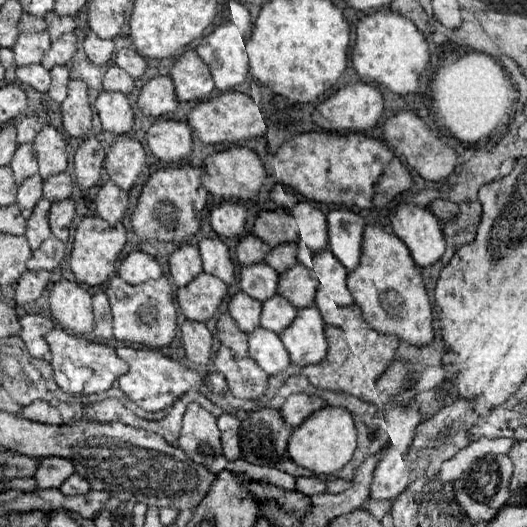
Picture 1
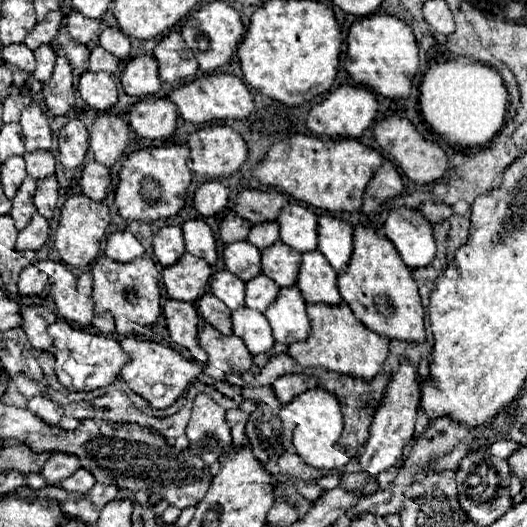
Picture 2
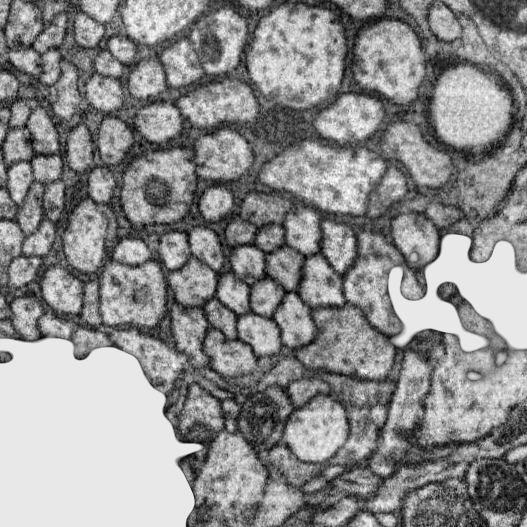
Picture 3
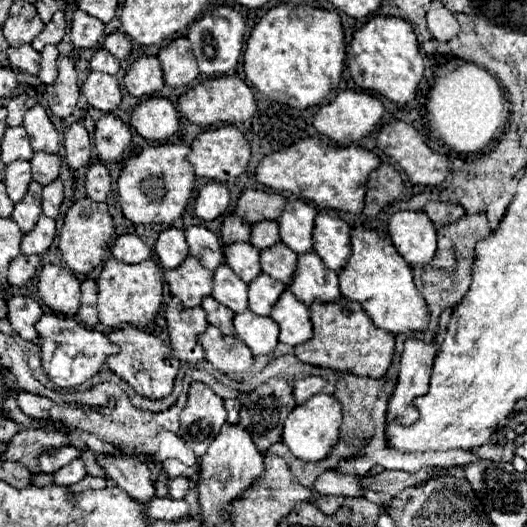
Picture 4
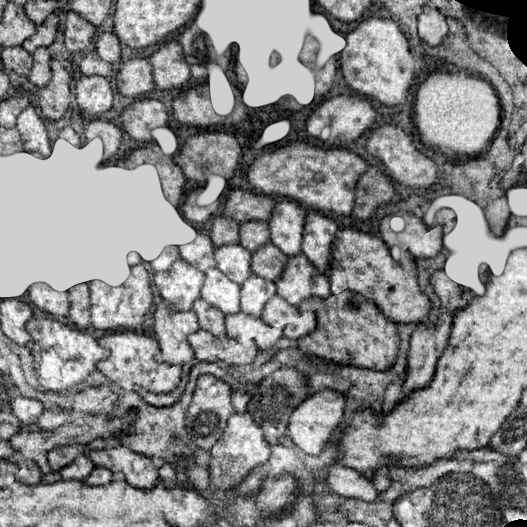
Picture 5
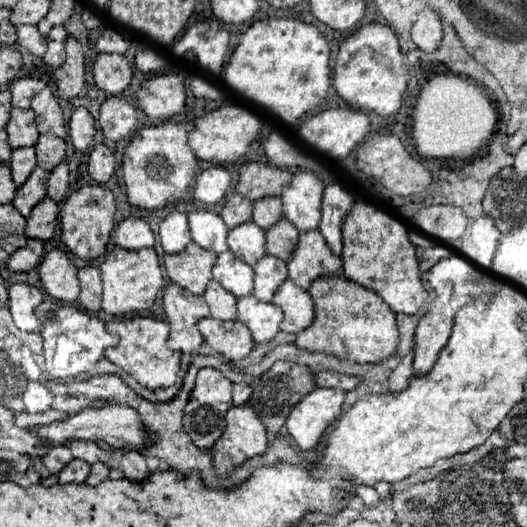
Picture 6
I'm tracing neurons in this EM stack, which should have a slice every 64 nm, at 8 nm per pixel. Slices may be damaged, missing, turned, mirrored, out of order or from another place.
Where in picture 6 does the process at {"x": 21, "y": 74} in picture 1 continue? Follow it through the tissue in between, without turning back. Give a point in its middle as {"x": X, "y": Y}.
{"x": 30, "y": 38}

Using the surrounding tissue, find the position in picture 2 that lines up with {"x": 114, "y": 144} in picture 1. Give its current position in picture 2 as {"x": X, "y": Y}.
{"x": 101, "y": 125}

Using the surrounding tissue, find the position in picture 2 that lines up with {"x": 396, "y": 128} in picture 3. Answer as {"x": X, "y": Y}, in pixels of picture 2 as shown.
{"x": 387, "y": 121}

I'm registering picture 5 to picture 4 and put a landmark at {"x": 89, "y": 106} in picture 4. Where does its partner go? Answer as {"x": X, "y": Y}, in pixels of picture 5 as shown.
{"x": 83, "y": 110}

